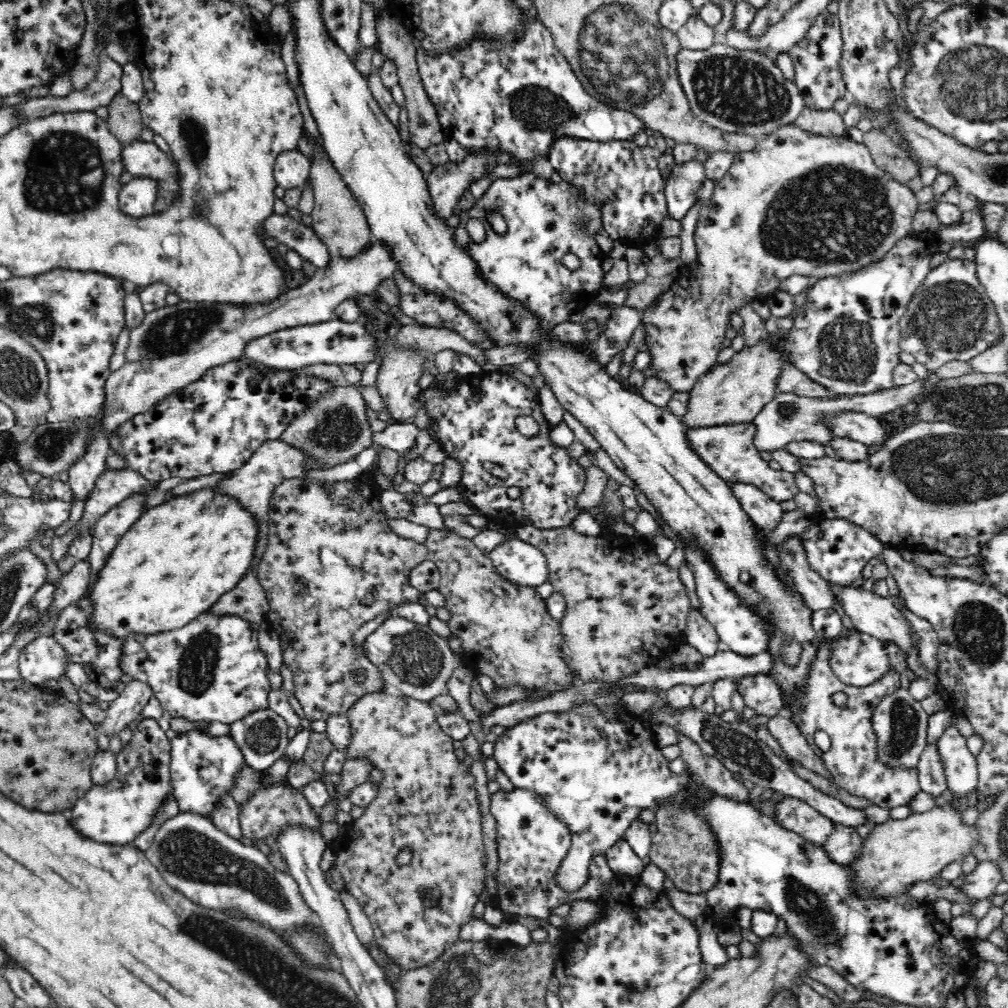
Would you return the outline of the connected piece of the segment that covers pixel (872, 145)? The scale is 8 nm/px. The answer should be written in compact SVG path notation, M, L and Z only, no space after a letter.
M875 127L864 133L863 143L869 148L878 168L885 170L902 185L919 174L918 165L910 160L908 153Z

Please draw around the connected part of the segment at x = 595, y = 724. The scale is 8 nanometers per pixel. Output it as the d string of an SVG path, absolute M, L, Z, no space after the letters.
M581 706L563 715L541 714L535 719L507 728L495 742L493 757L513 786L535 790L537 794L545 796L551 808L559 812L569 824L573 832L573 848L554 870L556 884L565 893L578 892L587 886L594 852L605 854L623 838L640 808L654 807L660 798L666 798L672 792L676 794L682 784L686 784L686 777L670 771L669 761L656 749L653 731L646 724L628 715L621 717L617 723L608 723L594 707Z

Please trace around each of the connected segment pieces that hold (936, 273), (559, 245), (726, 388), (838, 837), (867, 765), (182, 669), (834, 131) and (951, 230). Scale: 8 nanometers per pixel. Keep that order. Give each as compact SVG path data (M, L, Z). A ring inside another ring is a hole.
M964 256L953 260L946 259L924 279L922 286L914 293L908 308L896 322L900 327L901 350L910 352L927 370L935 371L952 361L970 362L1005 339L1005 328L995 304L987 297L977 274L976 262Z
M533 172L511 179L496 179L476 201L476 206L467 211L464 210L455 222L458 242L468 243L467 247L471 250L474 260L478 261L483 275L497 284L508 296L519 298L530 308L537 310L550 326L569 321L574 312L584 310L604 290L604 272L600 264L608 255L592 244L592 239L598 232L605 232L603 210L600 204L590 200L589 196L585 196L585 190L581 186L572 184L569 180L562 179L560 182L553 182L552 179L536 176ZM489 209L497 211L505 218L507 230L503 234L495 232L492 224L488 222L485 212ZM472 218L484 224L486 238L483 242L475 242L467 236L466 224ZM566 254L578 256L580 260L578 270L569 270L562 264L562 257Z
M791 330L767 331L754 344L745 344L742 350L735 352L730 361L716 365L708 374L701 376L690 391L687 413L681 418L683 424L690 427L752 421L766 404L774 400L784 367L794 365ZM770 338L779 338L778 344L772 346Z
M836 822L831 835L825 840L828 856L840 864L854 864L863 855L865 838L853 826Z
M845 628L834 638L818 638L816 654L808 662L802 682L798 686L794 684L790 690L783 692L783 708L792 723L804 735L814 755L822 759L822 766L826 767L828 776L838 786L854 796L867 798L872 802L877 802L877 806L892 810L909 805L923 791L919 777L920 769L917 766L905 766L905 764L896 766L881 759L880 738L874 730L873 716L882 699L898 689L906 688L907 681L903 671L893 664L886 668L886 672L878 680L867 687L851 687L840 681L831 665L833 650L838 643L860 633L862 632ZM835 692L846 694L847 700L844 706L838 707L832 701L832 694ZM820 730L830 737L832 744L828 752L822 752L815 744L814 734Z
M214 606L208 611L202 612L194 620L190 620L188 624L182 628L172 628L172 630L165 630L162 632L130 632L125 636L125 645L123 650L122 666L124 672L128 675L133 675L140 683L146 683L151 688L154 696L161 702L161 706L166 710L171 717L180 716L192 722L223 722L224 724L234 724L237 720L242 720L247 714L255 710L262 710L262 708L269 707L269 692L273 686L271 683L271 676L275 674L273 666L269 663L269 656L267 651L261 647L259 641L259 630L256 631L252 627L252 623L244 620L241 616L234 613L216 613Z
M808 106L802 110L794 124L798 124L802 130L824 136L845 136L847 133L844 116L840 116L833 108L822 110Z
M976 199L974 208L963 212L962 222L944 227L941 232L938 229L942 242L957 244L960 240L968 241L976 240L976 238L981 240L988 231L985 221L985 206L988 204L988 202Z

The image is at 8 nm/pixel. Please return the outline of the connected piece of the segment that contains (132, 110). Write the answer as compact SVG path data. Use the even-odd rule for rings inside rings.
M116 95L109 104L109 119L106 121L110 131L117 136L120 146L141 140L145 127L139 105L123 95Z

